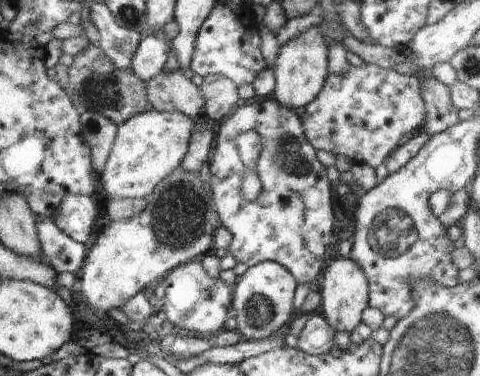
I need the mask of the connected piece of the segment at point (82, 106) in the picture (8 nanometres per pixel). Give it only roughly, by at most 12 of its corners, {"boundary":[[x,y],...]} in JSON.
{"boundary":[[98,45],[68,66],[79,112],[120,125],[154,109],[147,83]]}

